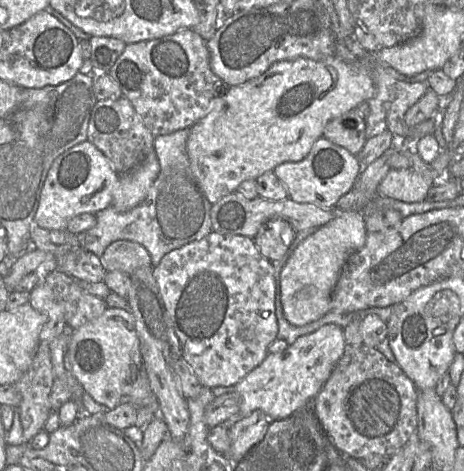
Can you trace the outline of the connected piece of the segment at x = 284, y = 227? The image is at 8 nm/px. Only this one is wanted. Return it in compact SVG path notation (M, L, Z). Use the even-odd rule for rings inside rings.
M272 219L264 223L253 241L260 254L273 262L280 260L293 243L296 231L284 219Z

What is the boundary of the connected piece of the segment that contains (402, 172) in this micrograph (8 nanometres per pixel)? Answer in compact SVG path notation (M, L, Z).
M409 167L390 169L379 183L377 191L379 196L414 203L424 200L432 186L431 180L424 179Z

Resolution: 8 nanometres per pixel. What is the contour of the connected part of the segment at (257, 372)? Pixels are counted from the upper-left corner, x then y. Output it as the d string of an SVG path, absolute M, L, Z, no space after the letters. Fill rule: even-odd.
M327 324L298 337L282 352L268 353L259 366L234 386L241 397L239 413L246 417L254 410L261 410L270 420L282 420L310 406L343 355L344 349L343 328Z

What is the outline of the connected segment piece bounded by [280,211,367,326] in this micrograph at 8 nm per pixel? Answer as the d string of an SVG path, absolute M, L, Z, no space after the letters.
M336 212L326 225L303 240L293 251L280 274L283 315L294 326L304 326L320 319L331 310L331 298L349 257L366 241L365 219L361 212Z

